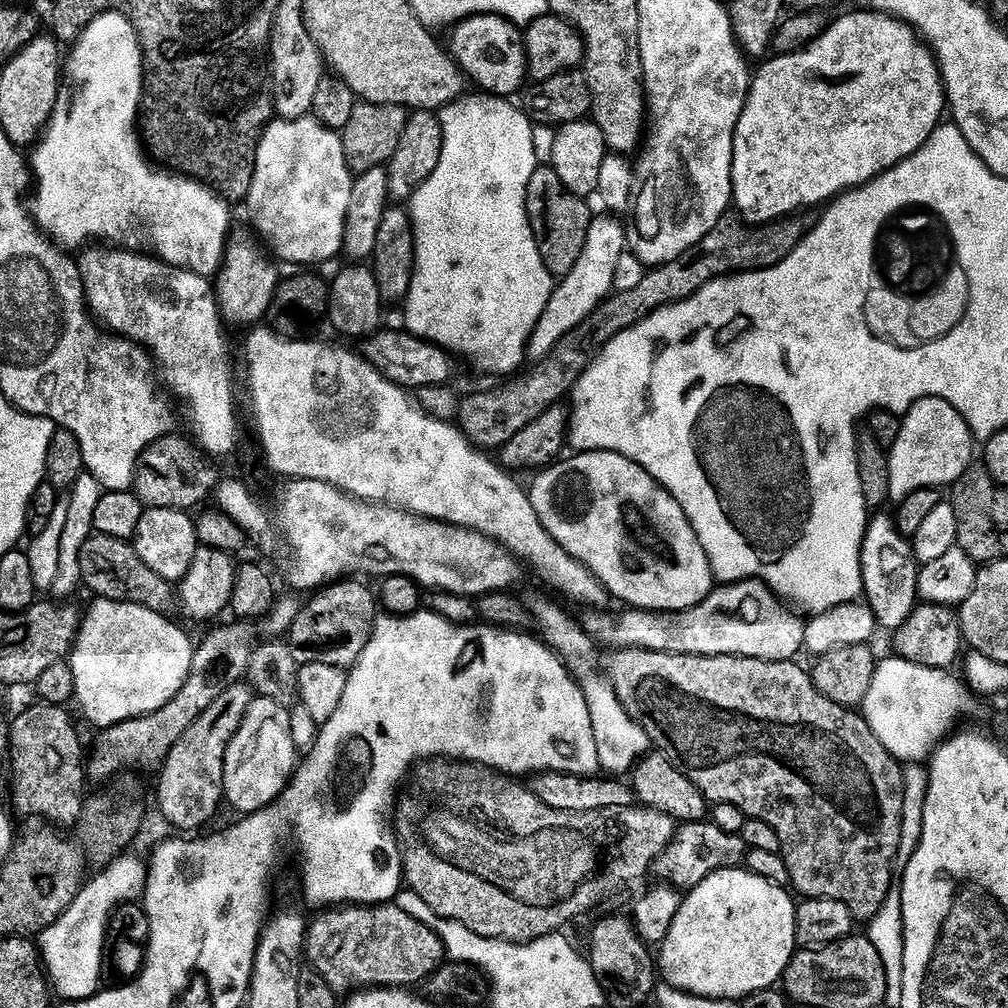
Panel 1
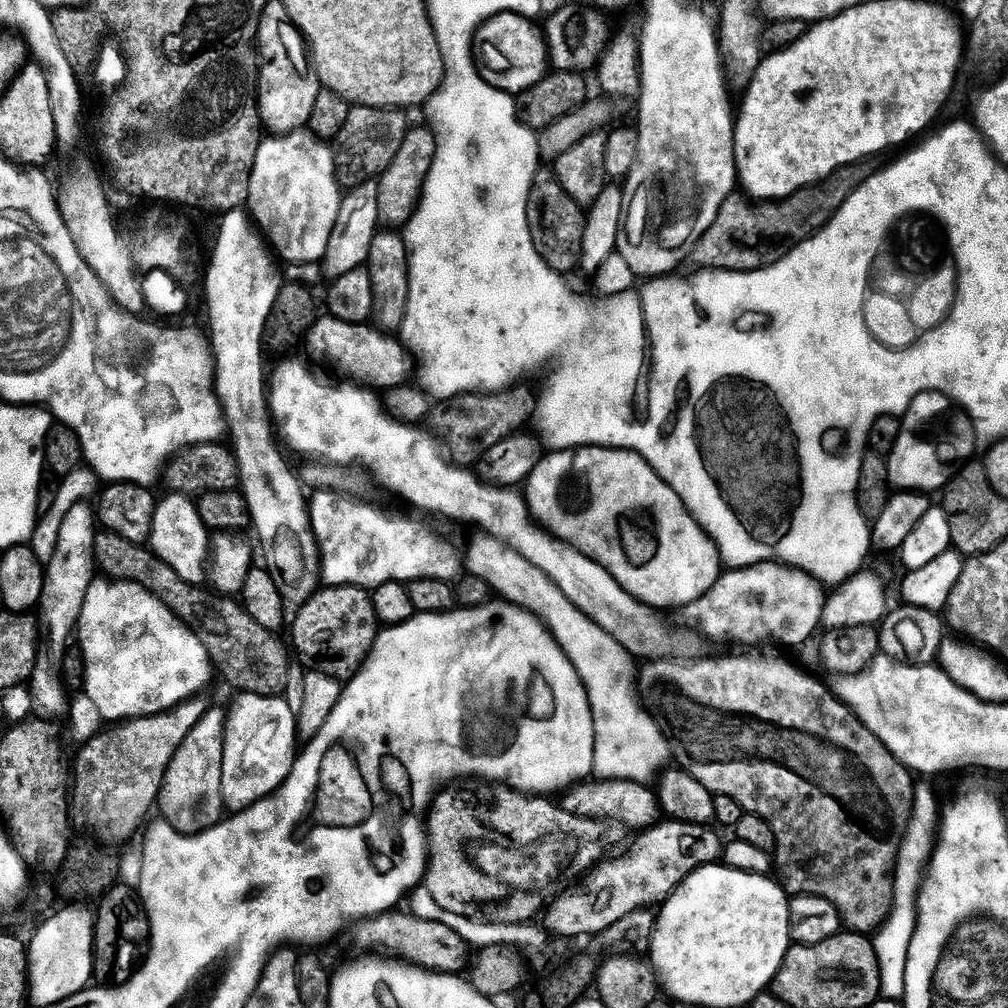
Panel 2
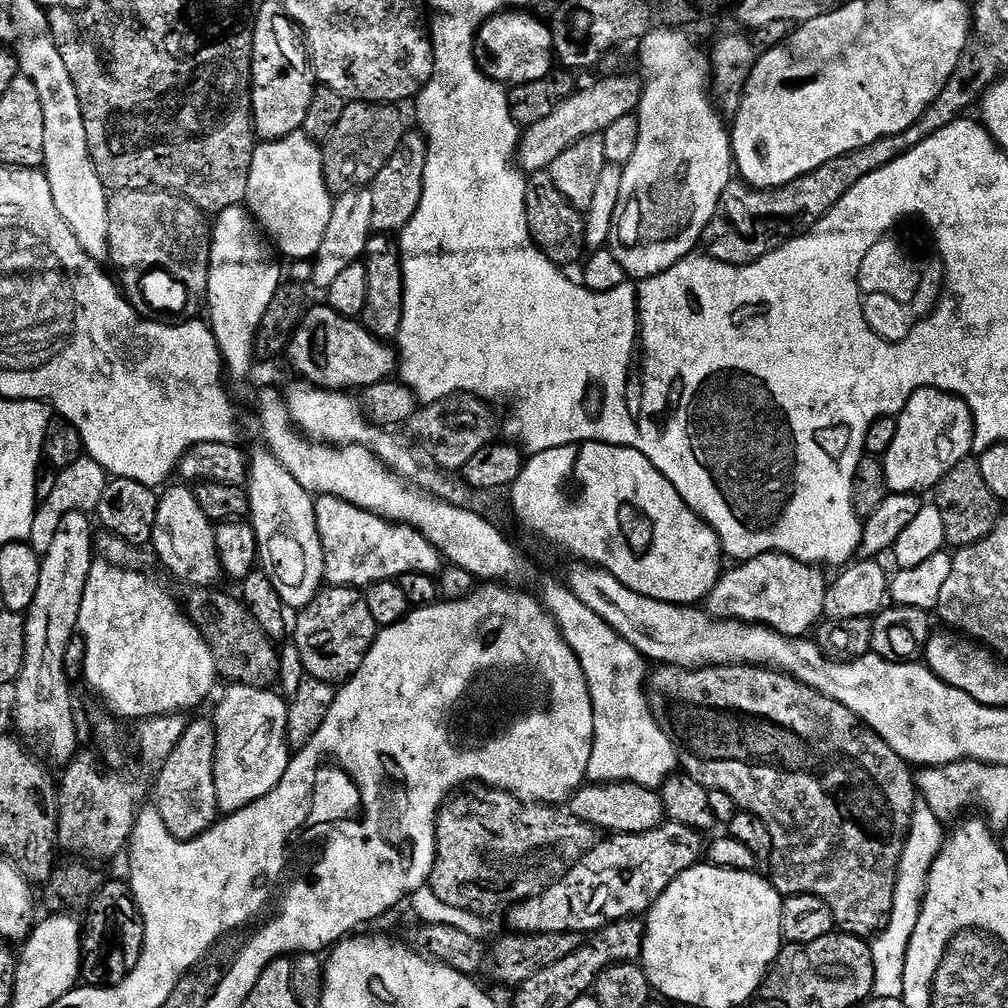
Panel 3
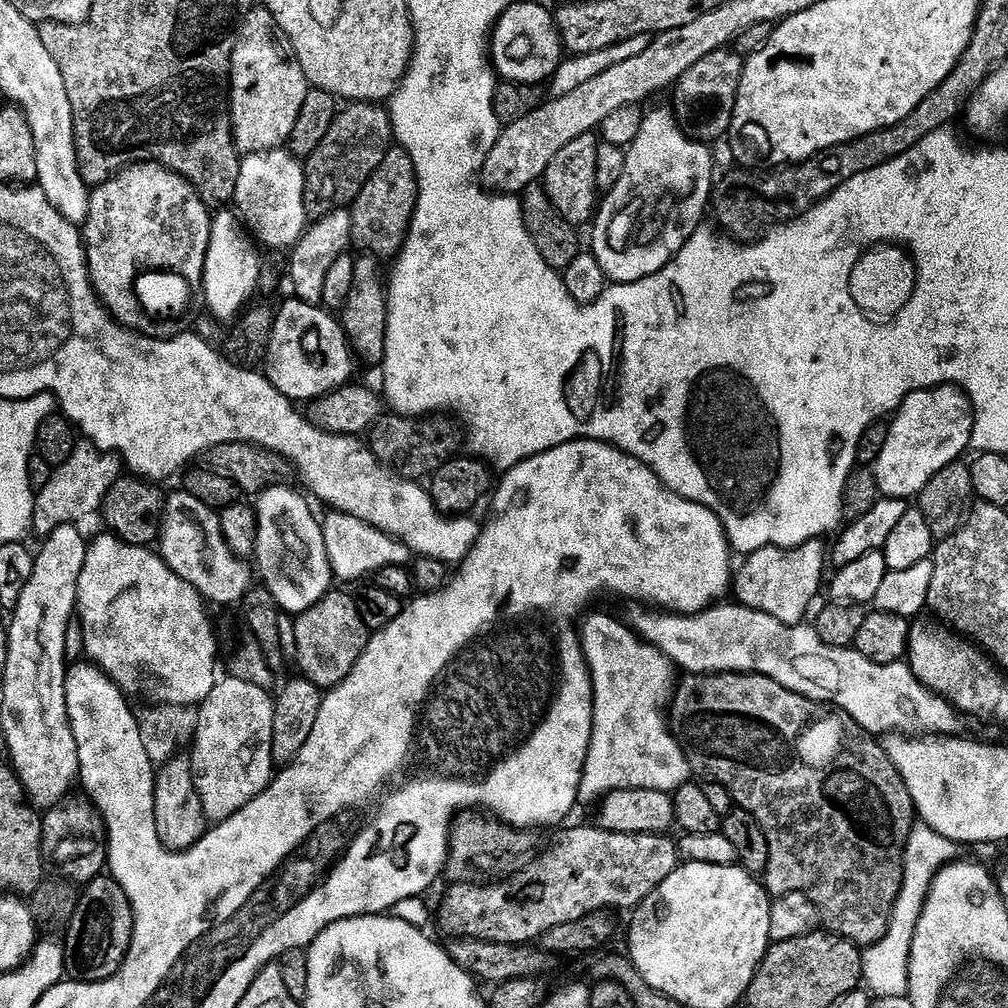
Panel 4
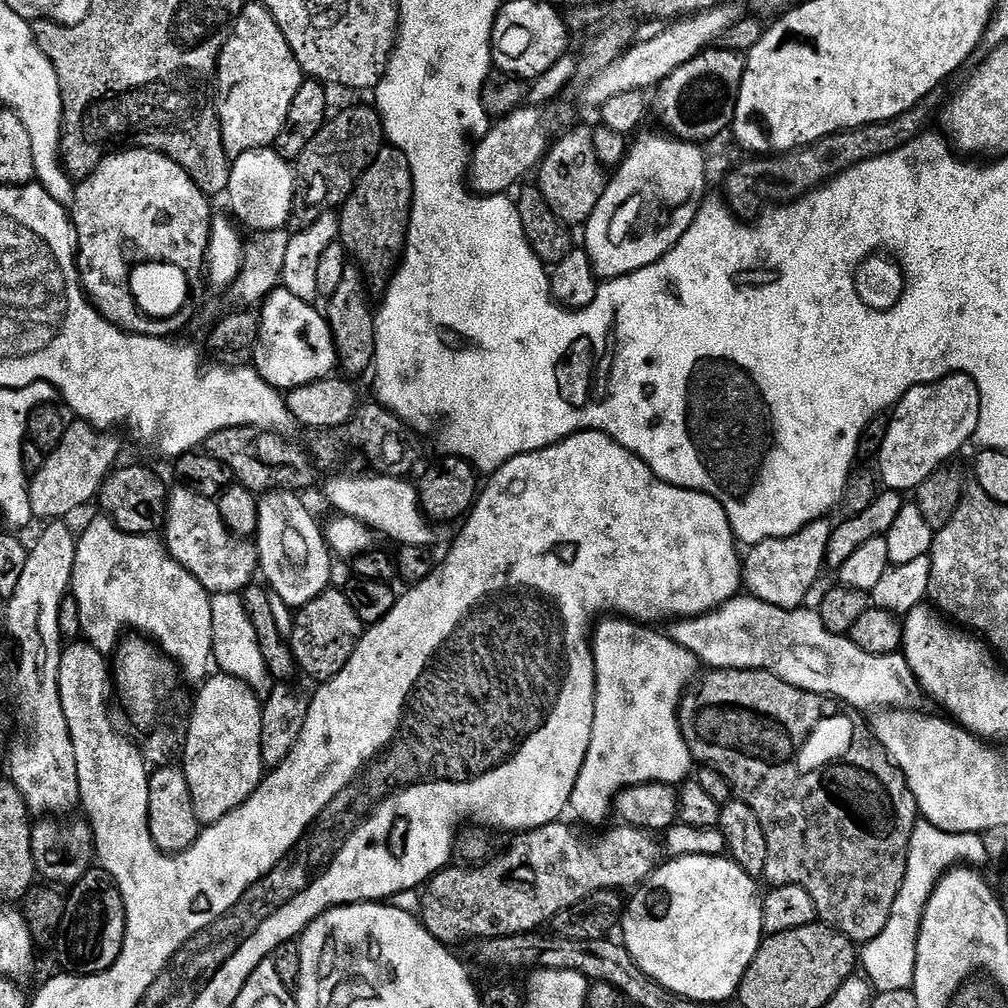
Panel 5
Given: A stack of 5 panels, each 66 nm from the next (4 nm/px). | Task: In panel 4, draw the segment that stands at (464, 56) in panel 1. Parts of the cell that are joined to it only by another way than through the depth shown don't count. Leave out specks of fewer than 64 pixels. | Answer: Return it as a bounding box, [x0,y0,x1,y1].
[490,3,566,86]

